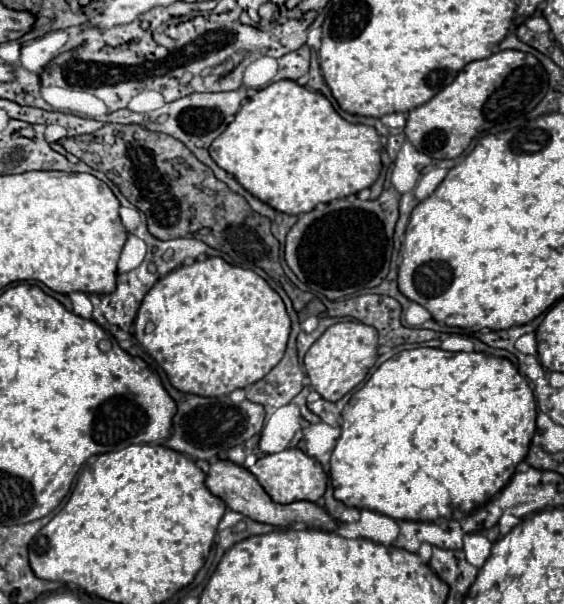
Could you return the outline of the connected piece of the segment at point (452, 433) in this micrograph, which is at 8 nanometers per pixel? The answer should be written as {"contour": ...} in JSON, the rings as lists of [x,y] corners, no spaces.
{"contour":[[[411,348],[403,350],[395,356],[391,356],[387,362],[383,362],[371,378],[351,396],[347,406],[343,408],[343,424],[341,424],[341,436],[337,440],[337,446],[331,454],[331,484],[335,488],[335,498],[343,504],[355,506],[359,510],[375,510],[381,514],[391,516],[393,520],[417,520],[417,522],[433,522],[437,518],[449,518],[453,510],[471,512],[479,504],[489,502],[515,474],[515,468],[521,460],[525,460],[529,444],[533,434],[537,432],[535,426],[537,418],[537,404],[533,390],[529,382],[517,372],[517,368],[507,358],[495,358],[487,356],[483,352],[445,352],[441,348]]]}

